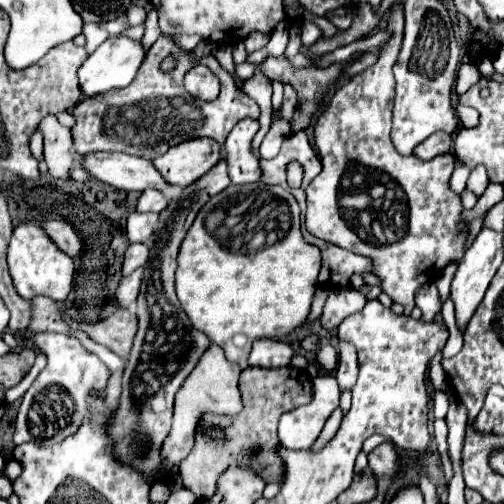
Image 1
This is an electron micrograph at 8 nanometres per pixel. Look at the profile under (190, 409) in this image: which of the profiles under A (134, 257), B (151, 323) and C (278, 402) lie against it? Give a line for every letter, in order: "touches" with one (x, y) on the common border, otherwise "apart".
A: apart
B: touches (173, 405)
C: touches (215, 414)

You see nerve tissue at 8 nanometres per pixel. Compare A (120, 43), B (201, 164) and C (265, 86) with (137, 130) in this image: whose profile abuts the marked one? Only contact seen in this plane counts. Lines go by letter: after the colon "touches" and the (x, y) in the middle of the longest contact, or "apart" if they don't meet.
A: touches (121, 87)
B: touches (186, 140)
C: touches (253, 100)

